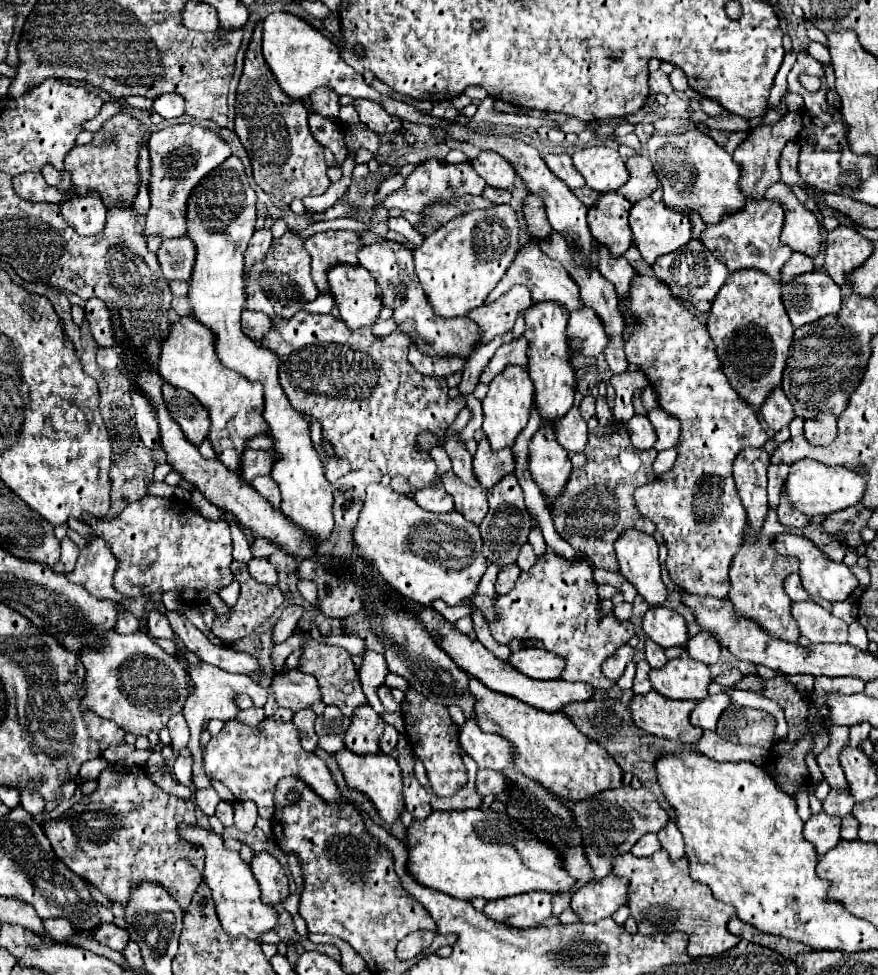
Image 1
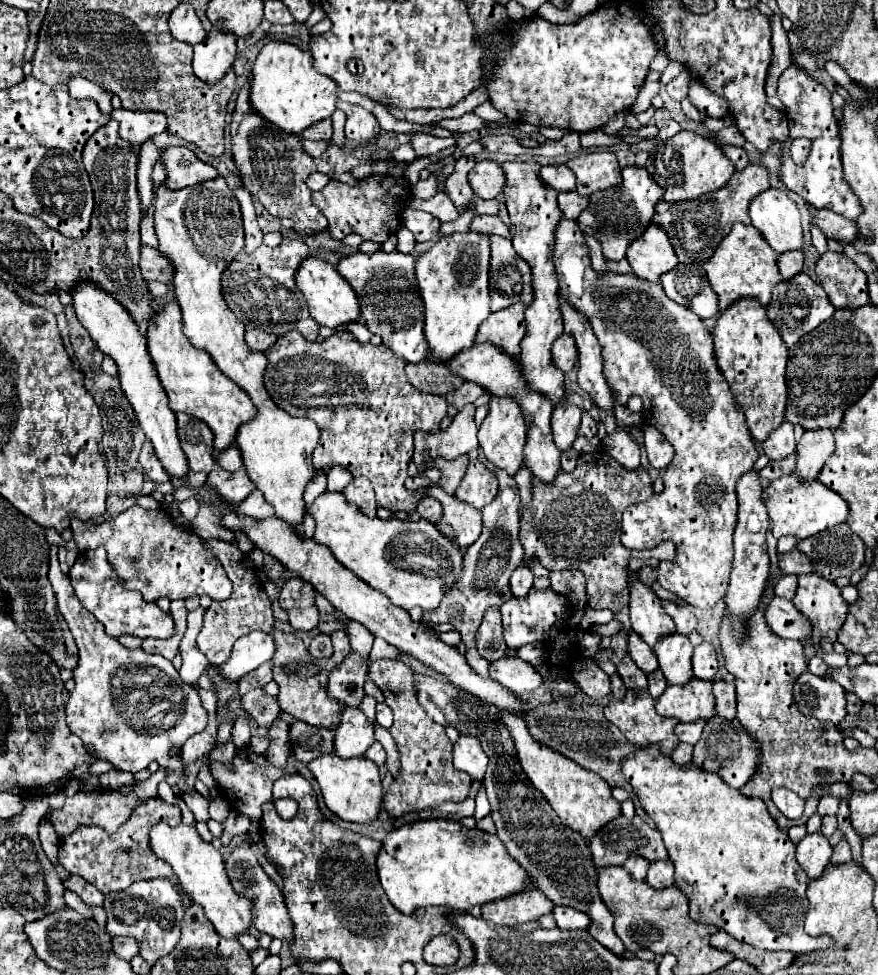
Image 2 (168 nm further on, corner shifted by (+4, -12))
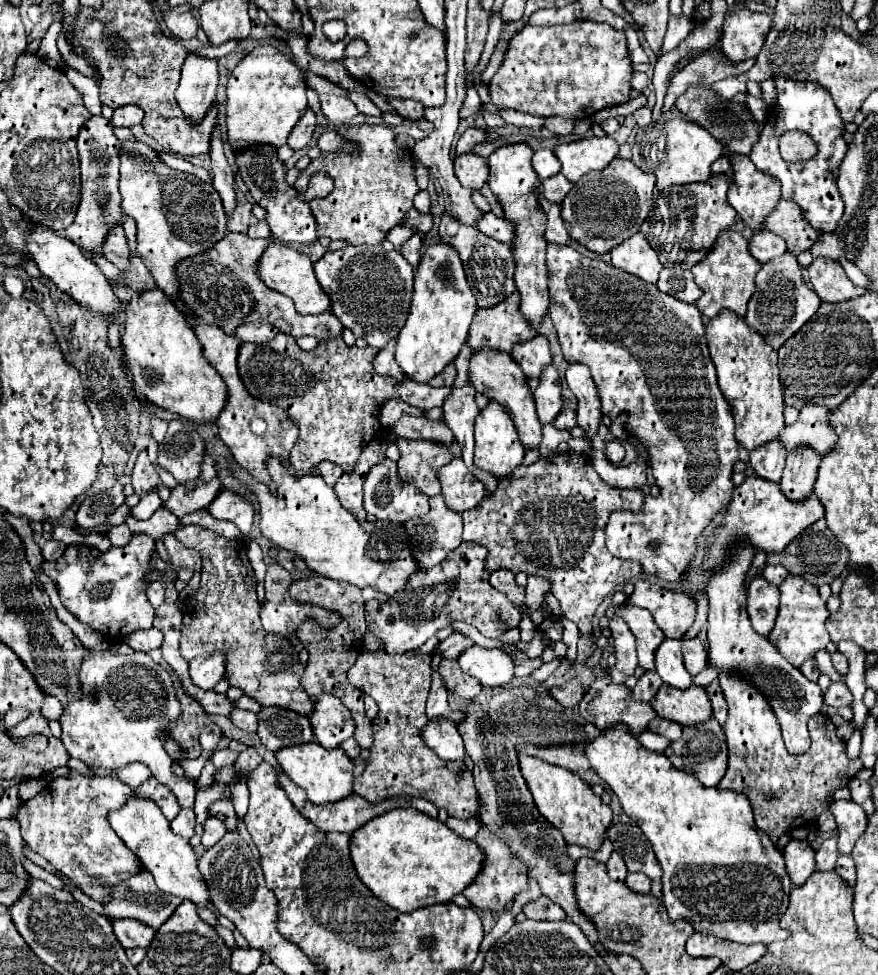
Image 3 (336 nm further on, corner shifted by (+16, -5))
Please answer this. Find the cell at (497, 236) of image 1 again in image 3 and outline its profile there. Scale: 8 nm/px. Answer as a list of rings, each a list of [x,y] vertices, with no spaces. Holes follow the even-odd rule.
[[[446,243],[430,245],[416,267],[410,313],[396,339],[396,363],[404,375],[416,383],[428,383],[440,375],[440,371],[458,357],[476,309],[476,299],[458,253]]]

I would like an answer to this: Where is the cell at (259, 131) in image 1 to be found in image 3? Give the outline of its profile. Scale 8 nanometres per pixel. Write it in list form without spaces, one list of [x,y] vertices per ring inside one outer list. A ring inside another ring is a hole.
[[[262,145],[262,147],[252,147],[248,151],[242,151],[240,155],[236,155],[236,165],[254,201],[268,211],[266,223],[270,225],[270,231],[276,239],[286,241],[286,243],[300,243],[300,245],[310,245],[318,239],[314,215],[308,207],[308,197],[300,195],[294,187],[290,187],[284,181],[286,169],[284,169],[284,163],[276,157],[274,147]]]

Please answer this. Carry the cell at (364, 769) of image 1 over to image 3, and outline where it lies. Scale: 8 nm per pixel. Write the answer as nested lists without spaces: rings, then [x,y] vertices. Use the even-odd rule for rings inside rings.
[[[302,743],[302,745],[290,745],[274,753],[276,761],[280,763],[282,771],[306,791],[308,799],[316,805],[322,803],[334,803],[348,795],[352,795],[352,761],[344,755],[344,751],[338,749],[324,749],[320,743]]]

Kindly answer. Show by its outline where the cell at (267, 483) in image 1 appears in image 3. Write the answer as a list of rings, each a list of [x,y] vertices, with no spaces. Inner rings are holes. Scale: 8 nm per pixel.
[[[220,491],[216,495],[216,499],[208,505],[208,513],[216,519],[232,521],[242,531],[242,535],[250,533],[254,507],[244,497],[232,493],[232,491]]]

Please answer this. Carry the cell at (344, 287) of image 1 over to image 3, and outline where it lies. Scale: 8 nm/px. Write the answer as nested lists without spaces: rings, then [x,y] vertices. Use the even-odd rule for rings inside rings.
[[[278,241],[270,243],[264,249],[264,255],[260,255],[260,263],[256,263],[256,273],[260,275],[260,281],[268,289],[274,289],[274,291],[290,297],[294,301],[296,311],[302,313],[302,315],[318,315],[318,313],[330,309],[330,299],[322,291],[320,283],[316,281],[312,261],[308,259],[308,255],[298,253],[292,247],[286,247],[282,243],[278,243]]]

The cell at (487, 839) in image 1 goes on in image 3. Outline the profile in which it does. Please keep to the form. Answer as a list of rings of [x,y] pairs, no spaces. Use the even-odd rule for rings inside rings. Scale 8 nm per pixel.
[[[412,807],[382,813],[370,819],[364,829],[354,831],[350,855],[360,881],[400,913],[452,901],[456,893],[462,893],[476,879],[484,859],[474,841],[458,837],[438,819]]]

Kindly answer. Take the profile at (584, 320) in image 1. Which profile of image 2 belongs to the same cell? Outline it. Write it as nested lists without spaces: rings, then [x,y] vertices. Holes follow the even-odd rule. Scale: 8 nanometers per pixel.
[[[562,334],[554,346],[552,346],[552,360],[562,372],[570,372],[578,360],[578,350],[576,350],[576,340],[572,334]]]

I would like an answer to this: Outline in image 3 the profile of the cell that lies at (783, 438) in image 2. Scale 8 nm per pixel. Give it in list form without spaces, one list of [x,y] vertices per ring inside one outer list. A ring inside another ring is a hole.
[[[770,441],[768,445],[758,447],[758,451],[750,453],[750,465],[756,475],[768,479],[772,483],[780,483],[782,469],[786,461],[786,451],[780,441]]]

